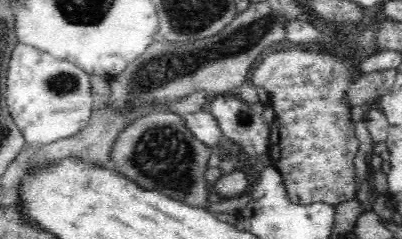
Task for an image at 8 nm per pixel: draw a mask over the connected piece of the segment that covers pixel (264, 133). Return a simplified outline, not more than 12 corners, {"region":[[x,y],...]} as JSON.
{"region":[[215,95],[222,135],[251,160],[268,153],[270,125],[251,103]]}

